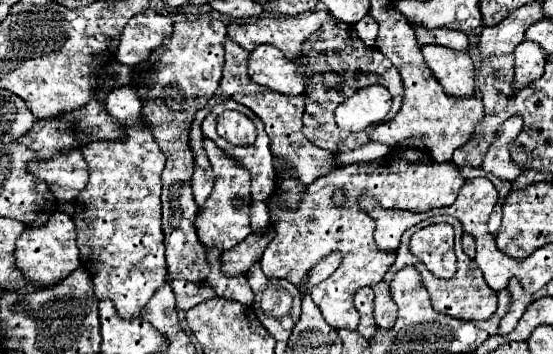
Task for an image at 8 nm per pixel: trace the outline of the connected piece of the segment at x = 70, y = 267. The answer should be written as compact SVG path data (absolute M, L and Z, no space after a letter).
M56 212L52 214L48 226L42 226L40 230L26 228L16 240L16 268L34 286L54 286L68 278L78 266L80 260L76 246L76 228L70 214Z

